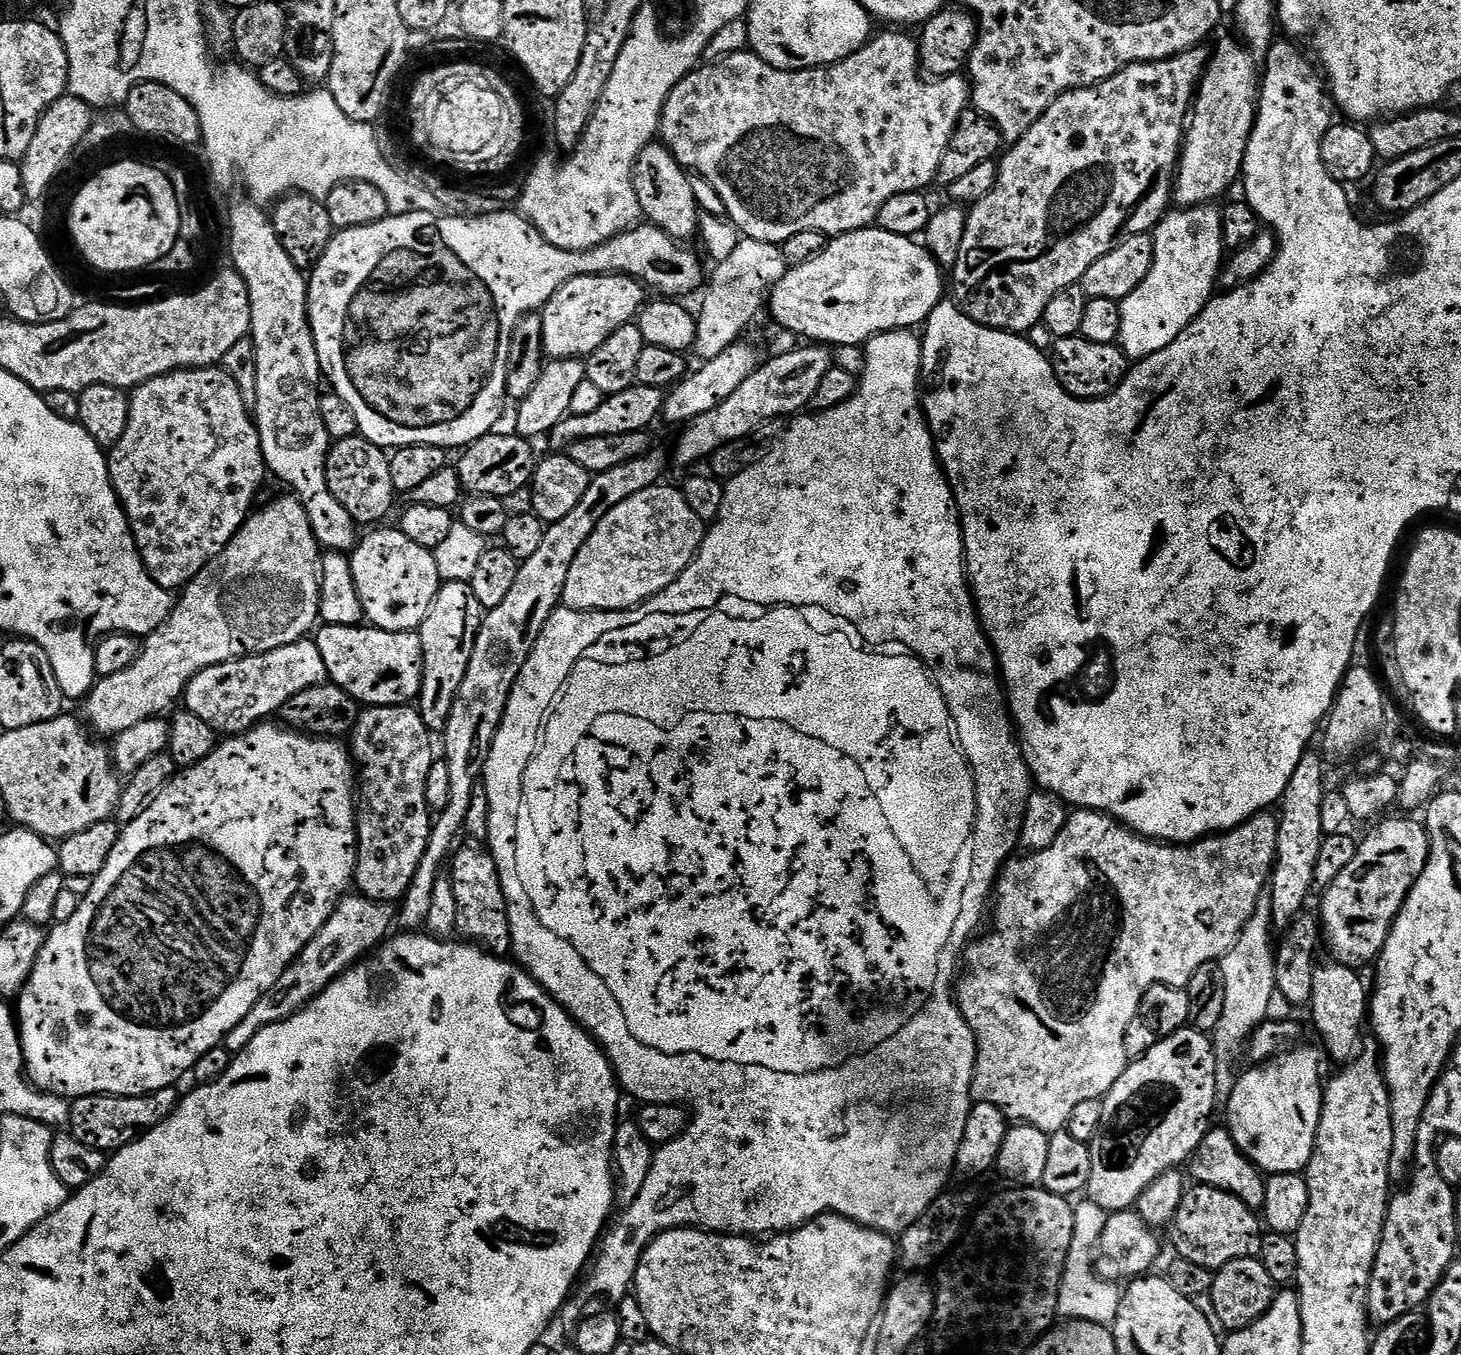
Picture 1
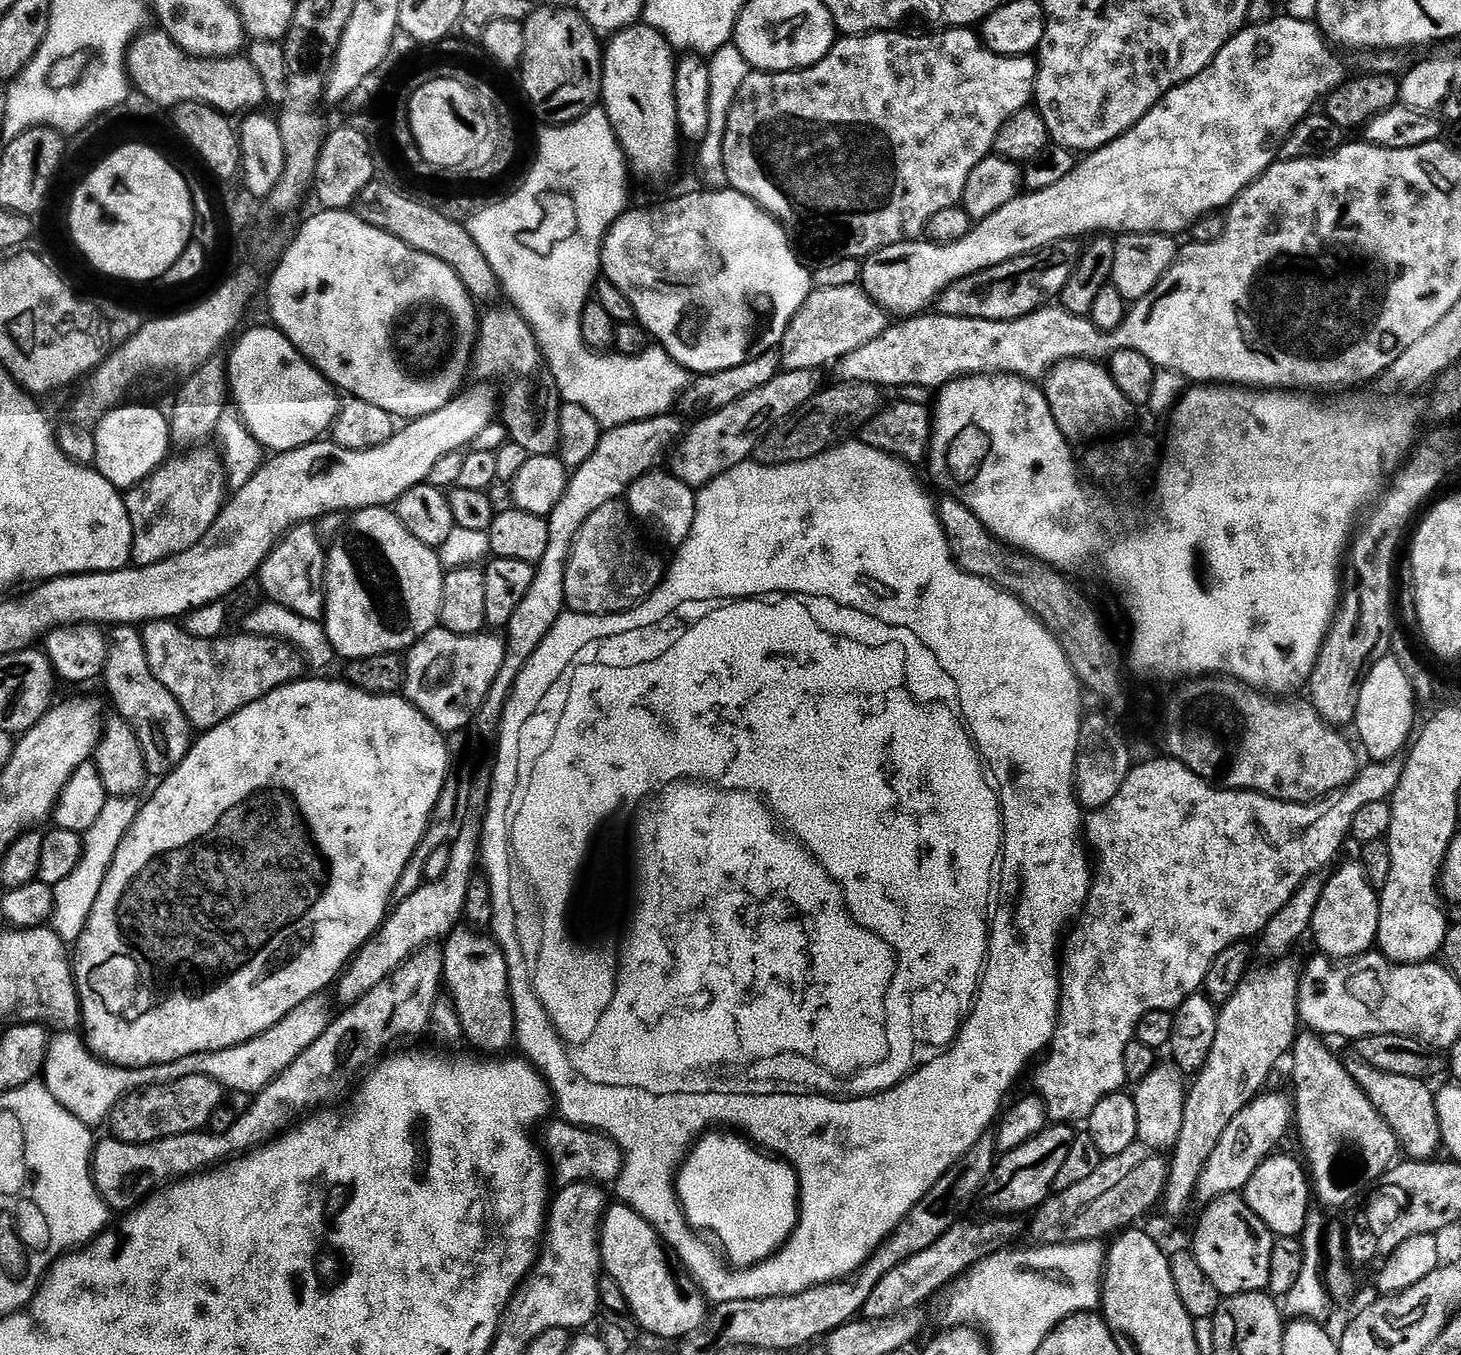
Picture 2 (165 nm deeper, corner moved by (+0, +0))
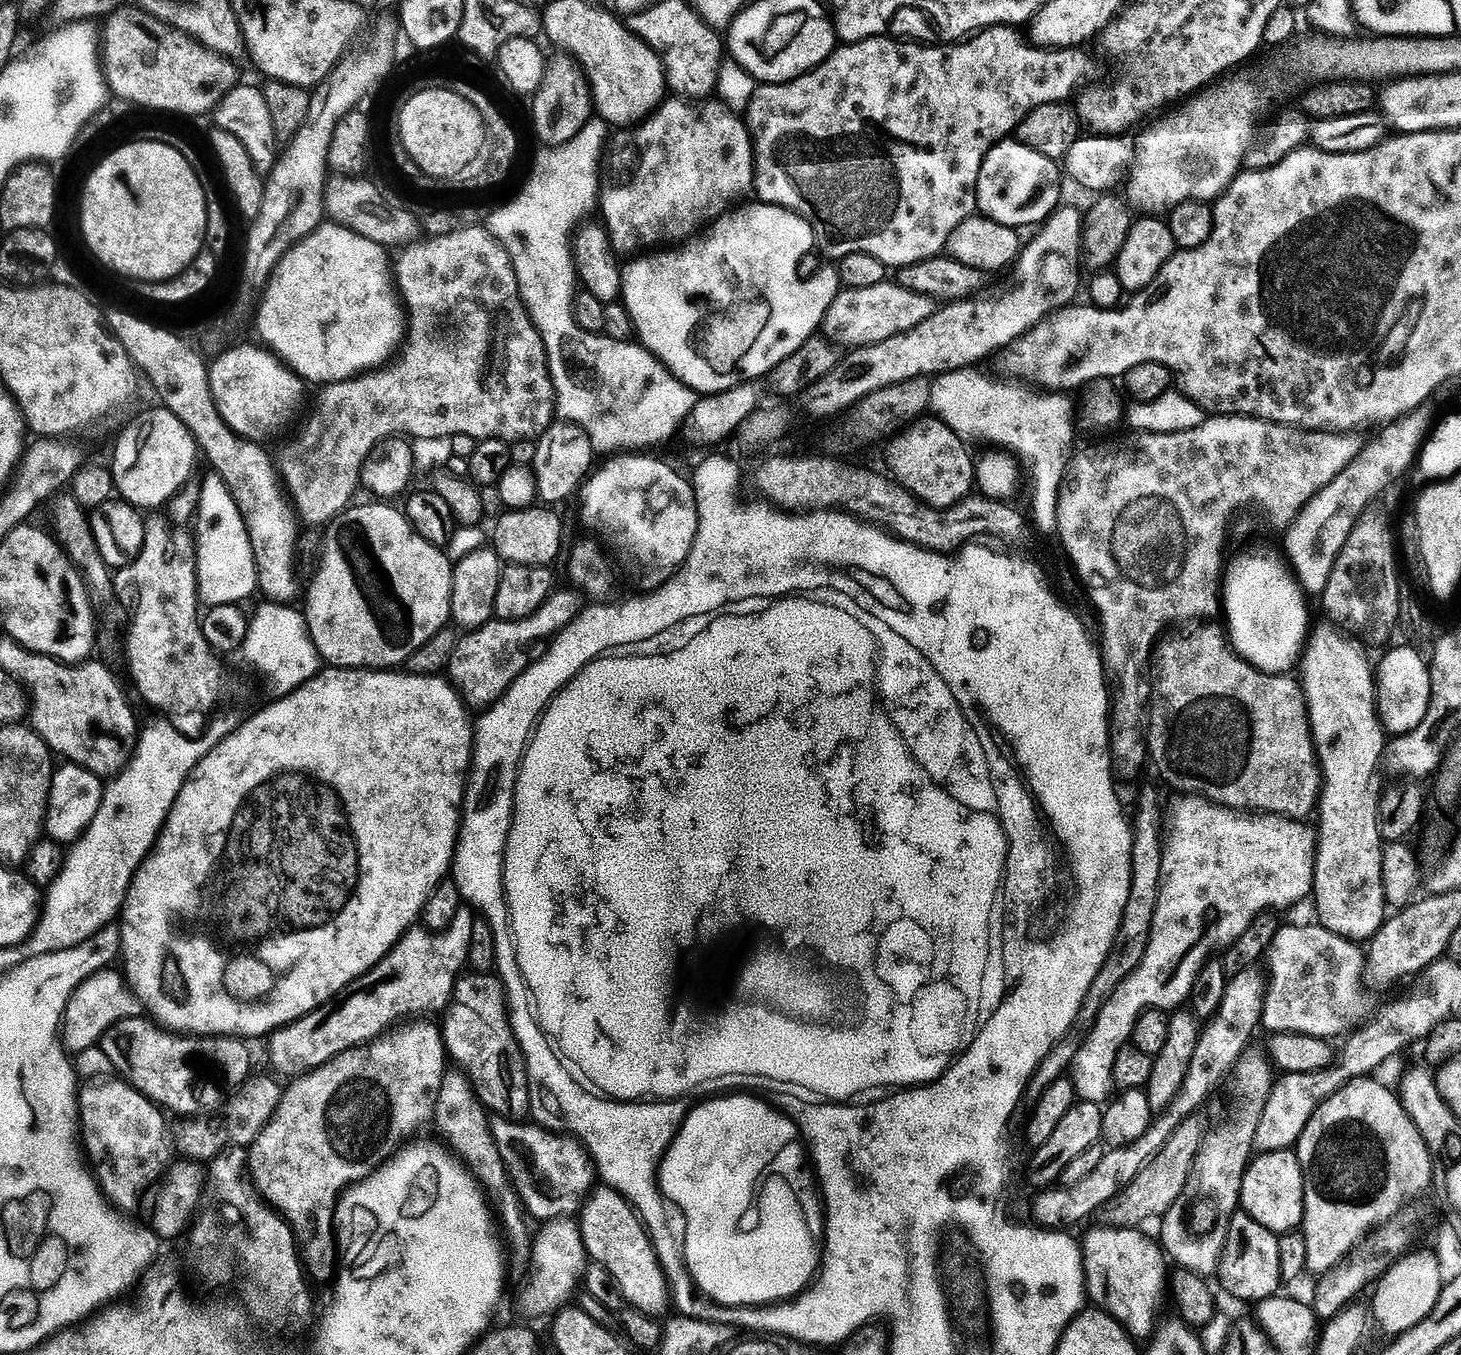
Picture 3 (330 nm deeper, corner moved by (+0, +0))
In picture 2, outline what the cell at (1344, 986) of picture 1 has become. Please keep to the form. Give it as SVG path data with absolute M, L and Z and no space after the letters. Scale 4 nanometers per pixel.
M1363 863L1344 864L1333 876L1329 875L1324 882L1322 898L1318 898L1318 906L1314 910L1311 939L1316 939L1316 944L1323 955L1337 961L1352 960L1355 956L1363 956L1364 953L1373 951L1378 934L1378 922L1380 921L1380 897L1377 889L1368 881L1368 871Z

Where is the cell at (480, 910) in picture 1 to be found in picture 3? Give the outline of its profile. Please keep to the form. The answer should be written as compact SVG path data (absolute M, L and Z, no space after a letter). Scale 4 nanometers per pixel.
M461 975L455 990L452 991L452 1003L448 1005L444 1018L442 1035L447 1055L451 1063L453 1060L456 1063L453 1065L471 1081L472 1089L480 1103L489 1113L495 1114L501 1120L527 1121L532 1116L533 1089L528 1088L530 1069L524 1061L524 1051L520 1049L520 1043L512 1029L512 1019L508 1017L508 995L504 993L504 984L499 975Z

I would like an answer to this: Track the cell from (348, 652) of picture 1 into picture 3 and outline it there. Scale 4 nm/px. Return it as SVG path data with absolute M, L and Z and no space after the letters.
M572 586L567 587L553 591L548 601L537 612L530 614L530 618L521 620L494 618L481 628L471 629L467 634L460 636L460 642L450 658L446 672L473 709L474 707L480 708L479 710L487 709L503 698L512 683L528 668L530 663L528 647L538 643L539 640L547 641L555 637L556 633L570 622L574 622L574 618L578 618L584 611L586 607L584 592Z

